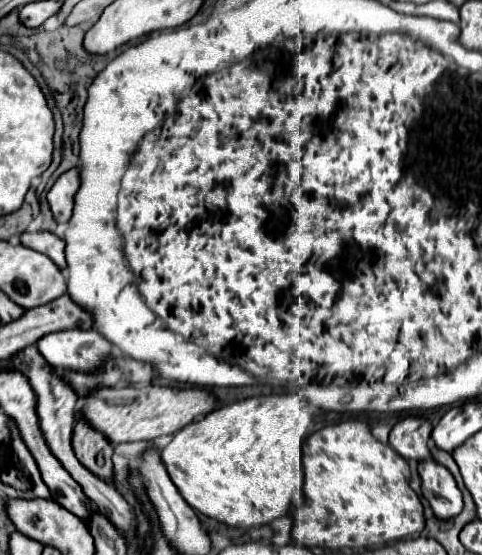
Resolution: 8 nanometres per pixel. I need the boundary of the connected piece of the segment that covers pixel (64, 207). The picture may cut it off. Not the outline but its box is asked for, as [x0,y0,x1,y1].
[47,169,79,223]

